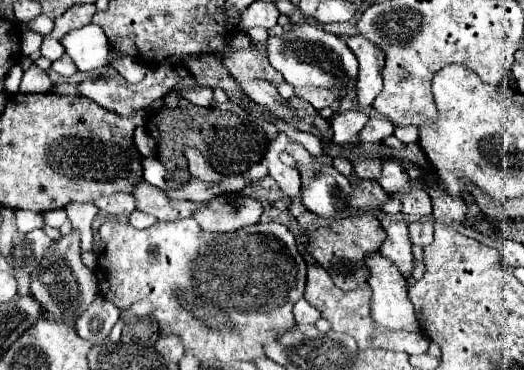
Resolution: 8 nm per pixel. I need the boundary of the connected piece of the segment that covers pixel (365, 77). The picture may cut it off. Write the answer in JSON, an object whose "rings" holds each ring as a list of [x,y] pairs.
{"rings":[[[349,36],[345,44],[351,48],[351,52],[359,60],[357,102],[359,102],[361,110],[369,110],[375,96],[383,88],[381,70],[383,70],[383,64],[385,64],[385,56],[379,50],[379,46],[375,46],[373,42],[369,42],[369,40],[361,38],[361,36]]]}

